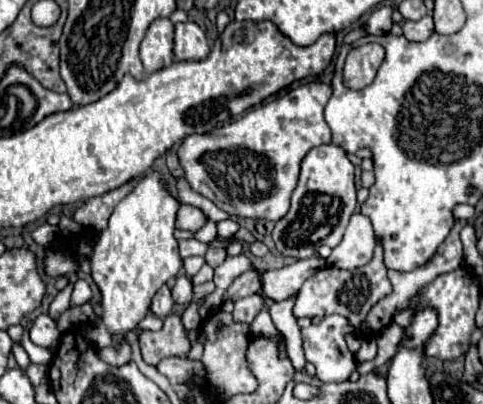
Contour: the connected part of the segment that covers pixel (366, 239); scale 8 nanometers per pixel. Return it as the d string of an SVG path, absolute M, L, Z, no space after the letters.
M354 213L350 217L342 243L332 249L328 263L332 267L352 271L356 267L366 265L372 259L374 245L376 245L376 239L374 239L372 223L362 213Z

